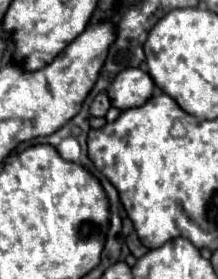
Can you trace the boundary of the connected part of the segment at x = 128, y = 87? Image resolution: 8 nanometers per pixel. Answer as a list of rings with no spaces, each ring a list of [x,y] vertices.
[[[127,67],[113,79],[111,87],[107,89],[107,95],[111,99],[111,105],[125,111],[131,107],[141,107],[151,95],[153,95],[153,79],[143,69]]]

